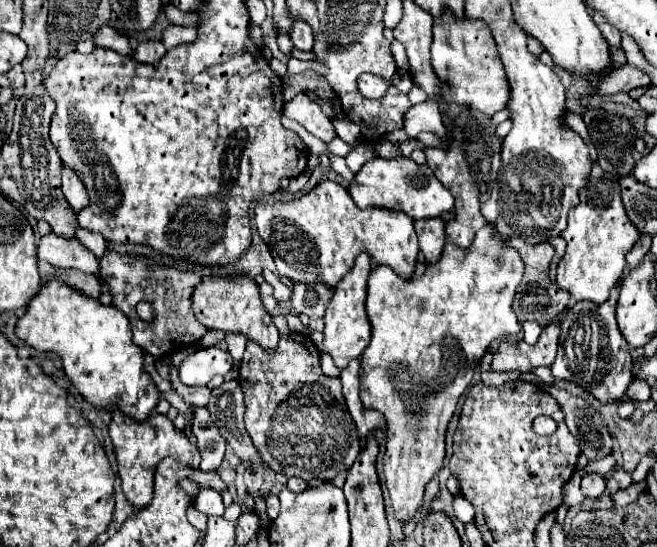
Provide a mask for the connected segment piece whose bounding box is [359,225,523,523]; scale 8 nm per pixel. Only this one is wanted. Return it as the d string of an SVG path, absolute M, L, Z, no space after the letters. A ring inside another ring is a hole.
M493 225L479 229L469 251L447 243L441 259L435 265L429 265L419 279L403 281L385 265L375 267L369 275L365 309L371 323L371 343L361 355L359 397L363 407L381 411L387 419L387 445L383 455L385 483L389 487L393 511L397 519L403 519L405 523L413 519L423 499L425 485L443 467L447 425L455 413L459 397L471 385L477 359L483 357L495 339L509 339L521 331L521 323L511 309L521 277L521 257L511 247L505 247L505 237L501 237ZM421 391L431 393L421 401Z

